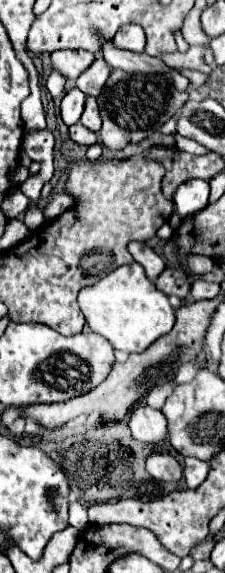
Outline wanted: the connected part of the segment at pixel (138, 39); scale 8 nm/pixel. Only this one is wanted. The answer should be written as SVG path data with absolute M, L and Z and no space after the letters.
M123 25L113 37L113 45L125 51L141 53L145 51L145 33L139 25Z

